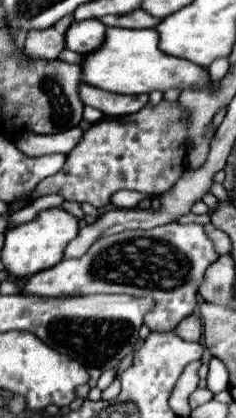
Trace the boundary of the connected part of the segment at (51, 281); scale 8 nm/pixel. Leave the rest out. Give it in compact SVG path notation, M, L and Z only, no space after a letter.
M161 225L147 231L123 231L101 237L83 257L63 259L55 267L29 277L19 293L39 297L73 297L91 293L125 293L133 297L149 295L157 301L157 307L145 317L145 323L151 331L171 331L195 309L195 293L203 281L205 269L217 257L219 255L205 235L203 225Z

